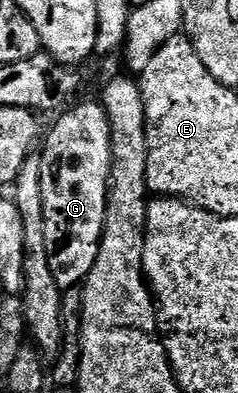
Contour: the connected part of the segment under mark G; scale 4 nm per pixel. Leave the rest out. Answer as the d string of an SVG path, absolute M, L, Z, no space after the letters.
M80 103L67 107L51 128L49 125L40 148L40 190L44 190L44 242L48 242L48 266L52 266L56 286L64 290L79 287L92 266L96 266L112 170L112 130L108 126L108 114L101 103Z

